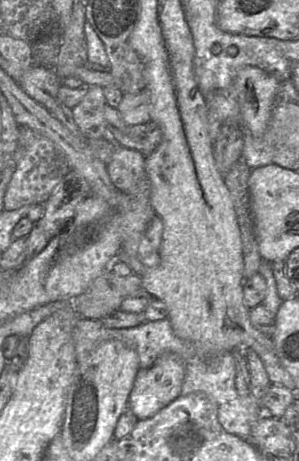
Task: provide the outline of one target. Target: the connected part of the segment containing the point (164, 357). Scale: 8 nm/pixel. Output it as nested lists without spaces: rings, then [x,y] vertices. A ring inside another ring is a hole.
[[[175,353],[162,354],[149,368],[140,368],[128,406],[139,420],[148,419],[181,395],[186,361]]]

